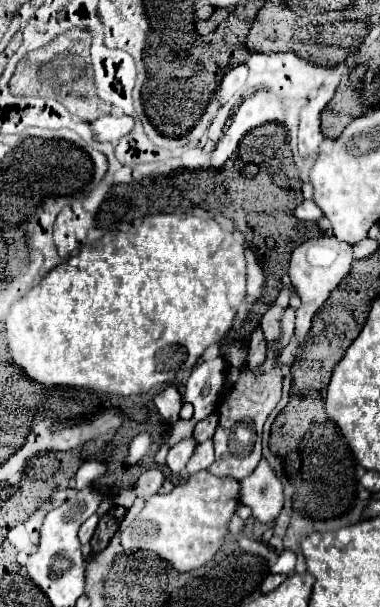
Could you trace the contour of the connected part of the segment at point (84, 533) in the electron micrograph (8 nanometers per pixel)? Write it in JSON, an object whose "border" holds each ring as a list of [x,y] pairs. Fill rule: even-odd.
{"border":[[[94,514],[94,516],[90,516],[90,518],[80,526],[78,538],[80,538],[80,542],[82,542],[84,546],[90,544],[90,538],[92,538],[92,534],[94,534],[94,530],[96,530],[96,524],[98,524],[98,516]]]}

